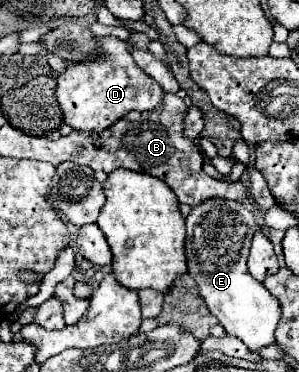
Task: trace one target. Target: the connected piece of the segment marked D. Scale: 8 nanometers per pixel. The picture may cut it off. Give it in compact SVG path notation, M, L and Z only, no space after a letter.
M130 32L128 40L114 36L102 36L96 40L96 58L84 62L68 62L66 70L56 74L56 100L60 102L64 122L76 130L102 132L120 116L130 110L148 110L160 106L162 86L148 76L132 58L132 50L148 50L150 40L144 34Z

